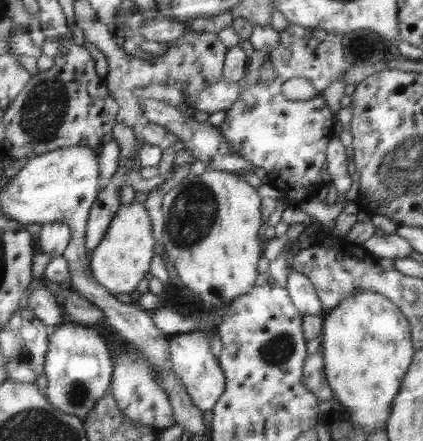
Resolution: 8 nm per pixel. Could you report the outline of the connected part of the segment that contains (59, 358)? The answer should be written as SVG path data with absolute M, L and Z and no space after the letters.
M66 320L63 324L51 330L48 337L44 373L47 377L47 387L43 390L46 399L61 412L85 420L87 413L94 409L95 403L110 390L114 369L113 360L107 347L108 341L94 327L80 323L73 324Z

